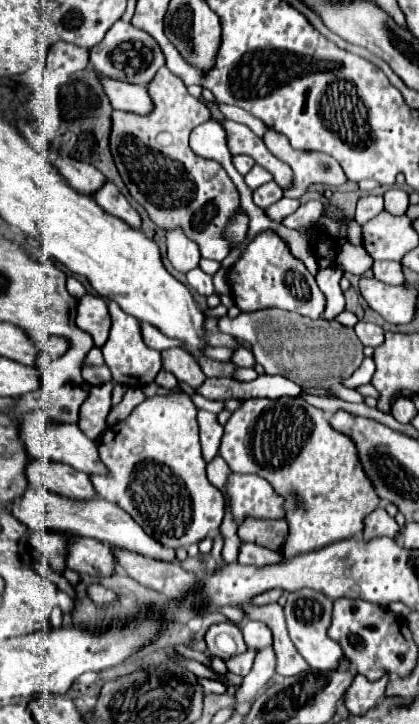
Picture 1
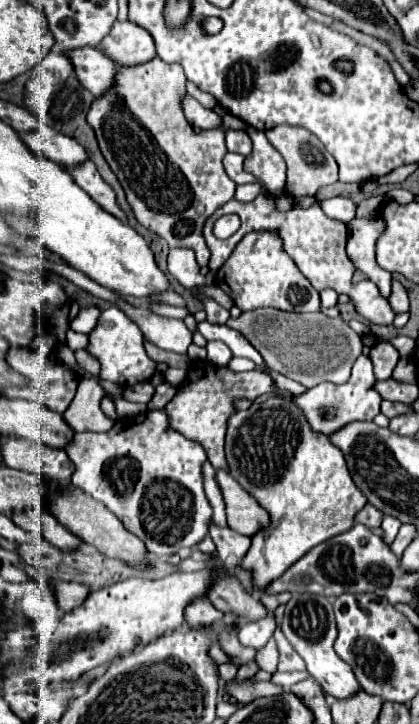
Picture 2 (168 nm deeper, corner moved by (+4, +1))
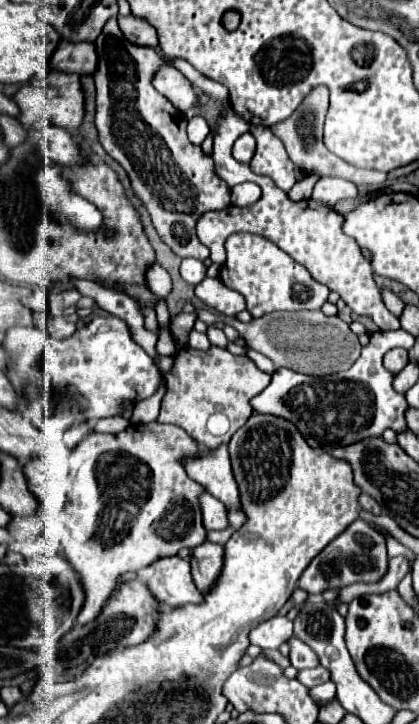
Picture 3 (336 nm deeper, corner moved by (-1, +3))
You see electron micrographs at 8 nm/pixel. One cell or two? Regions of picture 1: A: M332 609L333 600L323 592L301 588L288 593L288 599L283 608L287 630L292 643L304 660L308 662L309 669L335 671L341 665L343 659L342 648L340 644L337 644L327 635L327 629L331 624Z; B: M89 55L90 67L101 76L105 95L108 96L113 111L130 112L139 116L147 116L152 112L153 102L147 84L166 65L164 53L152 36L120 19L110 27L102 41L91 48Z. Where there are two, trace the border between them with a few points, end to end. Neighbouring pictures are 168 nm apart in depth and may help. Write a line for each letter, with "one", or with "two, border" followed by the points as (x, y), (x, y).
A: one
B: two, border (101, 77), (107, 76), (112, 79), (137, 83), (146, 87)

